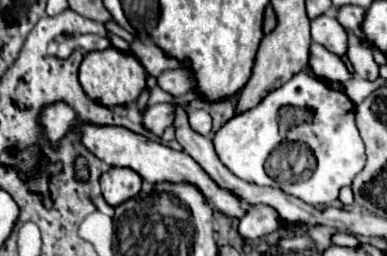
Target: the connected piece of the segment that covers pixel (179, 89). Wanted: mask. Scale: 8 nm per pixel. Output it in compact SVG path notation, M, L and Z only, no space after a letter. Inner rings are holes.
M165 70L165 72L157 78L157 84L159 84L165 92L173 94L175 98L179 98L179 96L195 90L197 80L195 80L193 70L191 70L191 72L187 72L187 70Z

